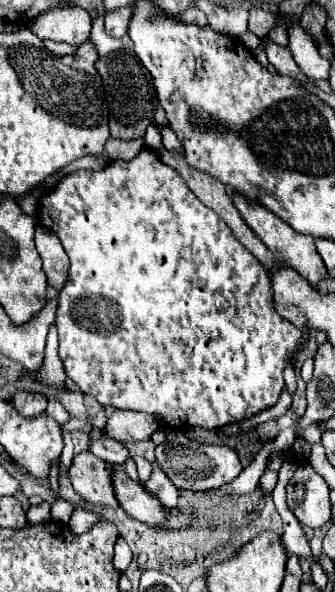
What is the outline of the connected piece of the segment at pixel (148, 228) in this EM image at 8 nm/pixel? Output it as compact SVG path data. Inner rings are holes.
M144 148L134 160L114 160L106 168L94 172L94 170L78 170L68 176L64 176L54 190L50 190L40 200L42 212L42 226L50 228L62 242L68 258L70 258L70 270L68 280L60 292L58 310L56 310L56 328L60 338L60 358L64 362L68 378L74 380L74 384L80 388L82 394L94 396L102 406L114 406L120 410L136 410L146 412L162 420L168 428L174 430L192 430L196 426L214 430L222 428L226 424L244 422L258 412L272 408L282 392L284 378L284 362L288 354L294 354L298 342L300 342L300 328L294 324L288 324L278 312L274 310L274 296L272 296L272 280L264 266L252 256L232 234L228 224L220 220L210 208L206 208L194 192L184 184L184 178L178 176L178 172L156 156L154 150Z

